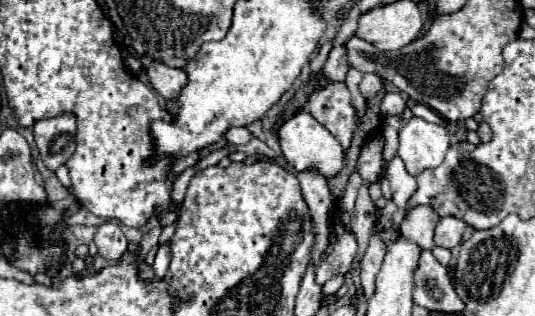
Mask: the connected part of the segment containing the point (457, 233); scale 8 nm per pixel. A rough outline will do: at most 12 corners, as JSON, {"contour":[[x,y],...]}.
{"contour":[[441,218],[435,228],[435,246],[455,248],[467,224]]}

